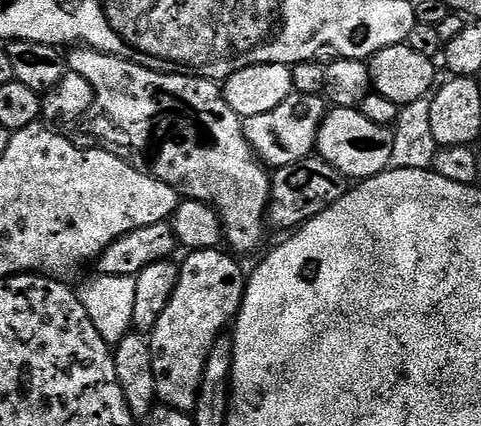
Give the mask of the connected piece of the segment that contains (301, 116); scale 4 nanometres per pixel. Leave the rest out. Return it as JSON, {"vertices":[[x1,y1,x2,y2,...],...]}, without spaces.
{"vertices":[[290,93,280,107,264,111,264,115,245,118,242,130,253,147,258,160,271,170,277,171,306,160,315,152,318,132,328,112,328,102,322,93]]}

